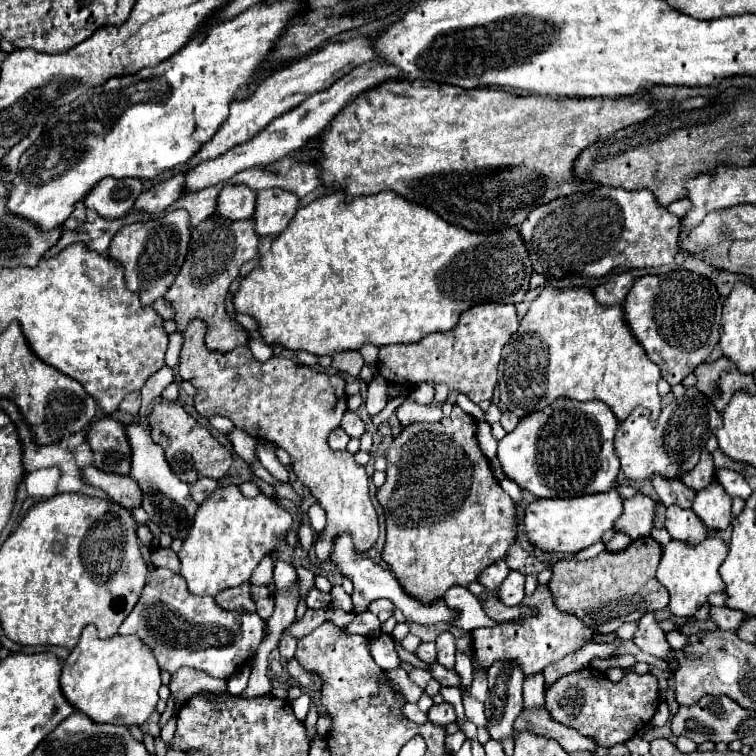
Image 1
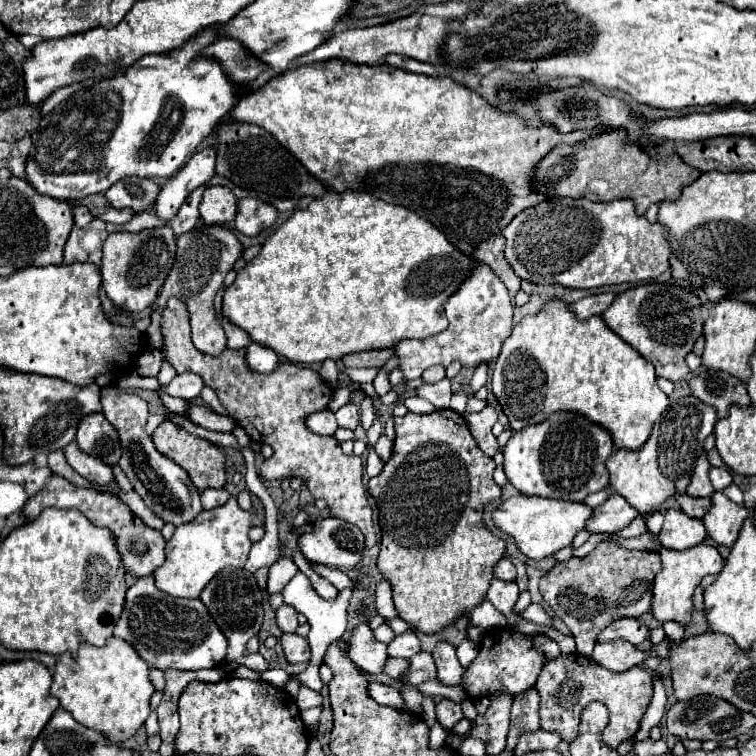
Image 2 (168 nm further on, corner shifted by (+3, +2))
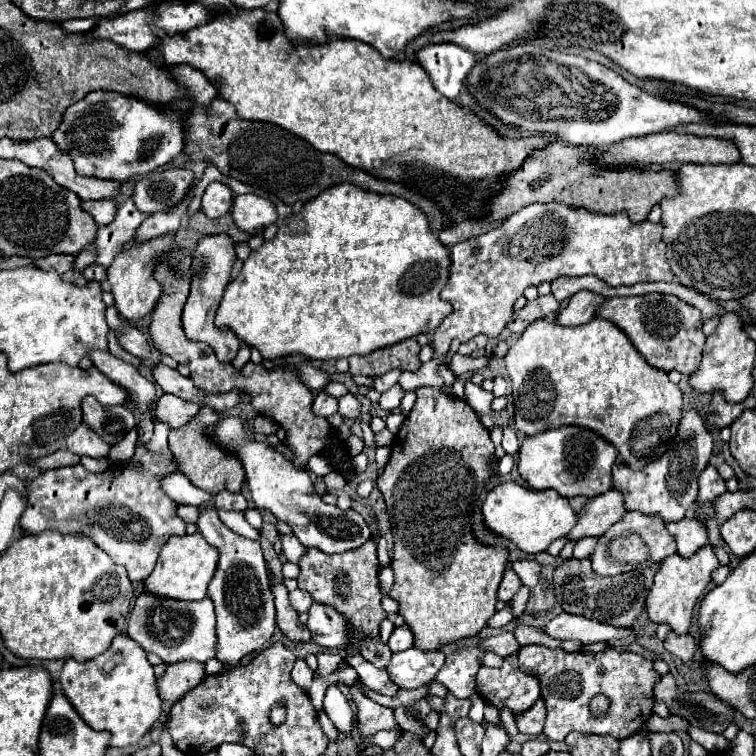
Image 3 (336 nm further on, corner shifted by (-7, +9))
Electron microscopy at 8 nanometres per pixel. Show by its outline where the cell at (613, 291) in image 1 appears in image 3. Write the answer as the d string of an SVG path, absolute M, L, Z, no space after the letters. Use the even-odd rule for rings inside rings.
M577 293L571 297L569 305L557 315L557 325L563 325L563 327L573 327L573 325L583 325L583 323L589 323L595 315L595 305L601 305L603 303L603 297L601 295L595 295L595 293Z

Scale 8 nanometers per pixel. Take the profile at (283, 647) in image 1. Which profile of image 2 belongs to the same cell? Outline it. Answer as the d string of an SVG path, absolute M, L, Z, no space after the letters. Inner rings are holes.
M285 604L277 610L277 626L285 634L293 634L297 628L297 612L293 608L285 608Z

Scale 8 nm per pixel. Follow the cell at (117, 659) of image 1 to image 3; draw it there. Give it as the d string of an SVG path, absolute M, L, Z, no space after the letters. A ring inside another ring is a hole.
M117 635L107 653L79 663L67 659L61 671L61 689L71 701L79 717L95 731L111 733L111 747L127 747L139 743L139 739L161 717L161 699L155 689L153 665L147 661L147 653L135 645L127 635Z

